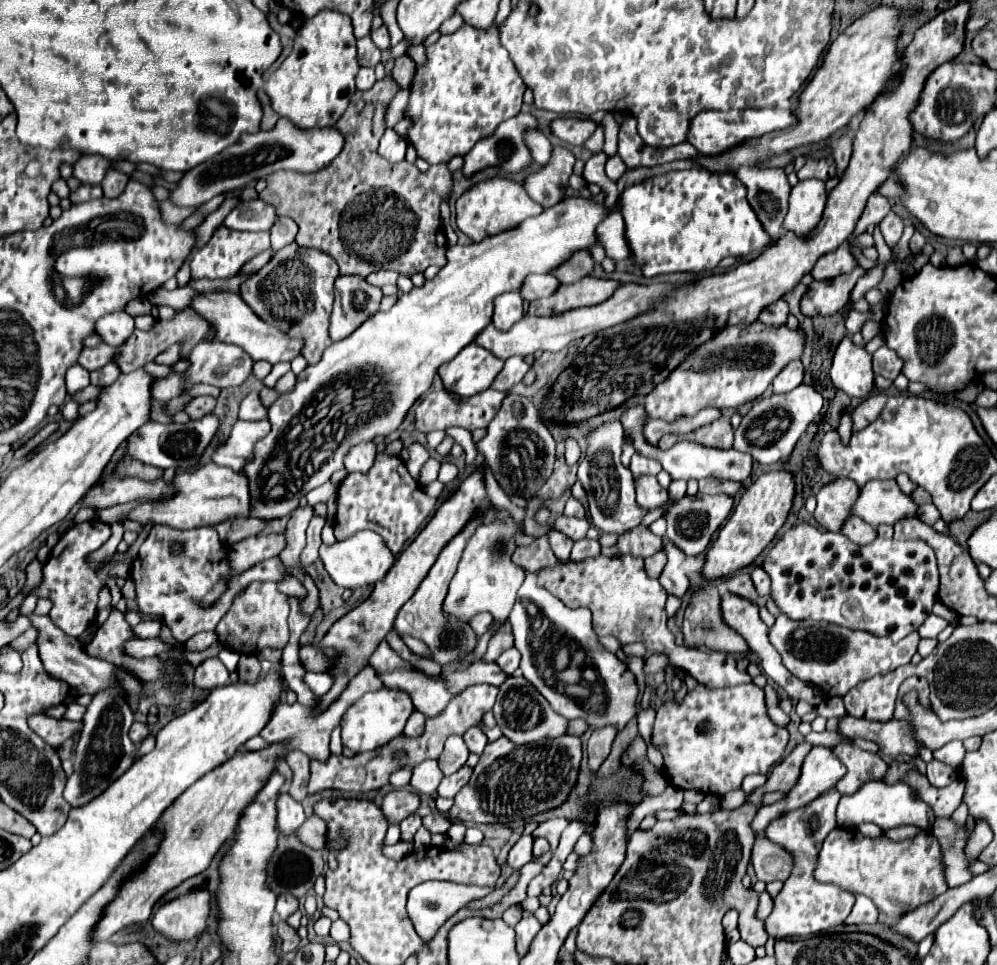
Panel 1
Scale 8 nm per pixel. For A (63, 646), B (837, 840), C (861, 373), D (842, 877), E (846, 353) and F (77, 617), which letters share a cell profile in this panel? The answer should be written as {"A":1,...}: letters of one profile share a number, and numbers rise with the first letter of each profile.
{"A":1,"B":2,"C":3,"D":2,"E":3,"F":4}

